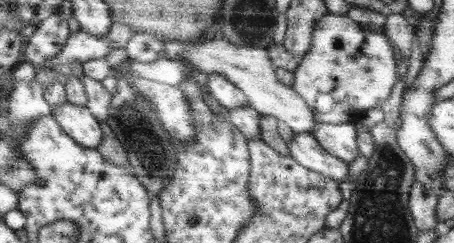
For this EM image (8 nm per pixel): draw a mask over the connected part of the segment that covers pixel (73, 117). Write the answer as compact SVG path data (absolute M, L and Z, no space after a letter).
M66 100L51 111L56 123L80 146L98 148L102 141L99 122L85 106L74 105Z

